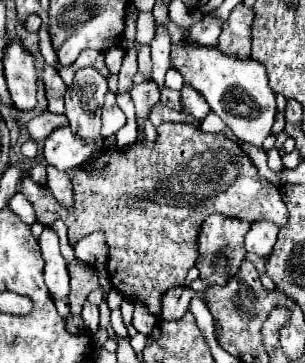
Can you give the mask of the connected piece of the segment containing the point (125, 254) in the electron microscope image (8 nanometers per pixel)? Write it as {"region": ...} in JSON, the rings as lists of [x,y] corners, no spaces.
{"region":[[[163,123],[157,127],[157,139],[153,143],[133,143],[125,149],[111,147],[103,149],[91,163],[81,171],[67,171],[73,185],[73,207],[63,207],[47,187],[37,185],[29,175],[21,179],[19,191],[31,201],[37,221],[53,225],[61,219],[67,225],[69,245],[73,247],[81,237],[101,231],[109,247],[107,273],[111,285],[127,299],[139,301],[139,295],[163,295],[171,287],[183,287],[187,271],[197,261],[197,235],[207,215],[224,214],[249,223],[271,221],[283,227],[289,219],[287,207],[281,201],[281,193],[271,183],[257,177],[257,169],[249,157],[223,135],[211,135],[193,129],[187,123]]]}

